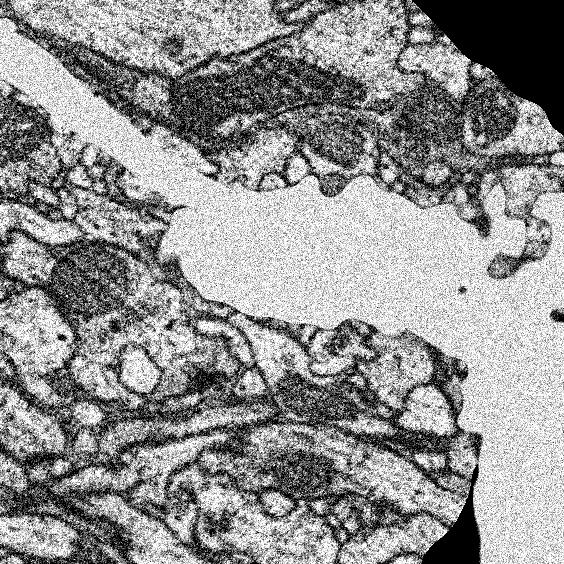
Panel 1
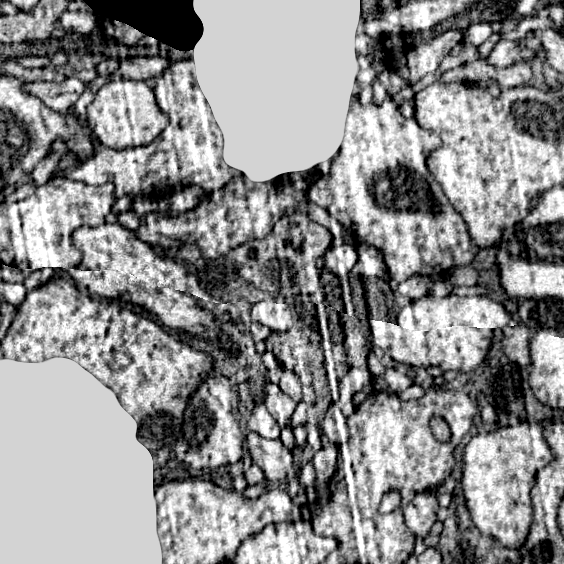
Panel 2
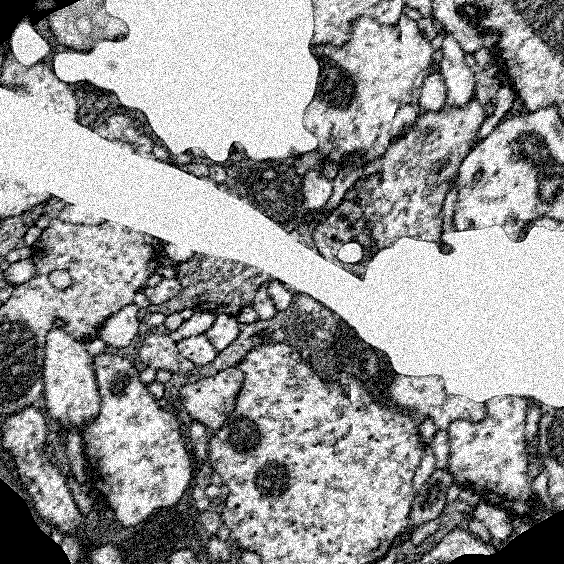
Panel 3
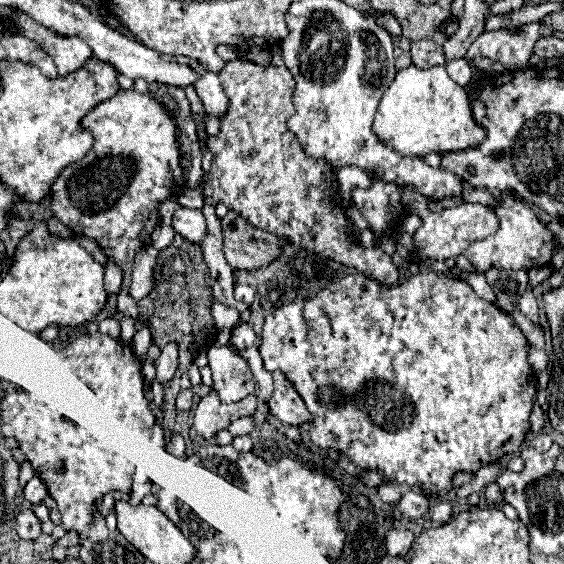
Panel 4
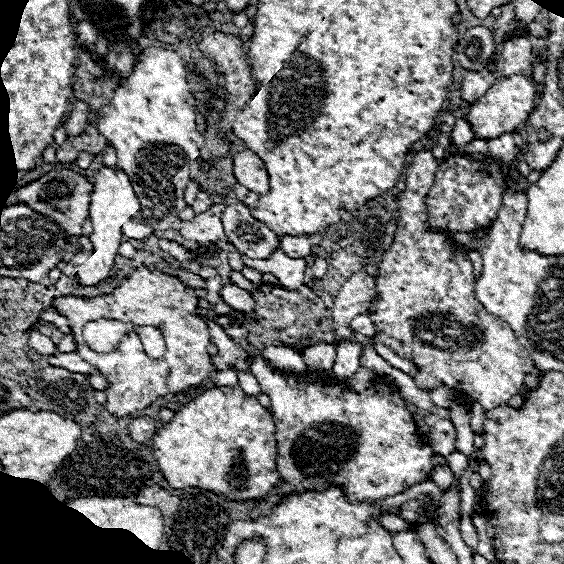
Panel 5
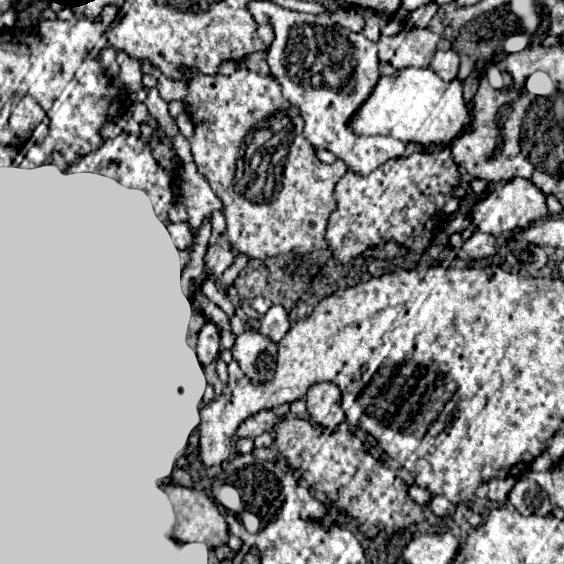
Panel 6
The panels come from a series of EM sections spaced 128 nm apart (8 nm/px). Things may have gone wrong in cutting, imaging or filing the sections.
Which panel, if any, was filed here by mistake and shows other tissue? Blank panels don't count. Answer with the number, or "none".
1

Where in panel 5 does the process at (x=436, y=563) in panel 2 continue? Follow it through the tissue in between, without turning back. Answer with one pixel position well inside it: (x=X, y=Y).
(x=41, y=344)

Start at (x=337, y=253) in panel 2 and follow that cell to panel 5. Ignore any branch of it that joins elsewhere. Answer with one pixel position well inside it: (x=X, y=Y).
(x=348, y=357)

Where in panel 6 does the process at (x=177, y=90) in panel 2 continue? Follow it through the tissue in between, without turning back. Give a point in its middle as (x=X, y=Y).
(x=329, y=72)

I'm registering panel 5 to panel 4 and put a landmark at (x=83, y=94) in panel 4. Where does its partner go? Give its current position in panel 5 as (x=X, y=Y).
(x=403, y=505)

